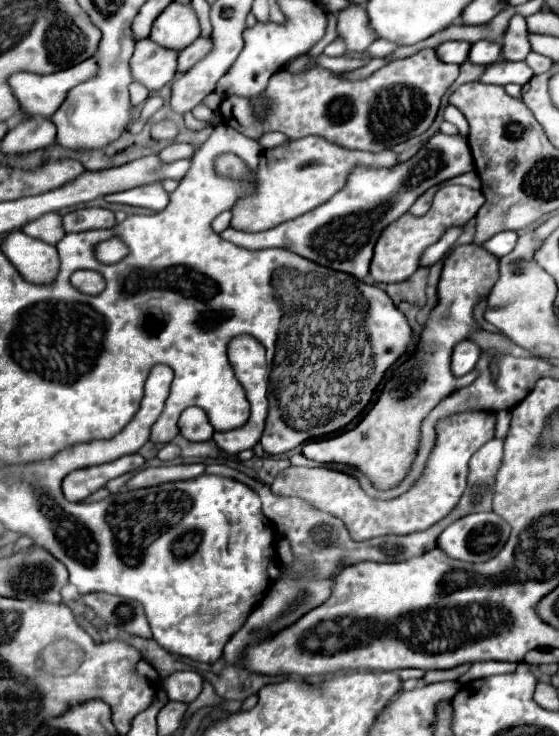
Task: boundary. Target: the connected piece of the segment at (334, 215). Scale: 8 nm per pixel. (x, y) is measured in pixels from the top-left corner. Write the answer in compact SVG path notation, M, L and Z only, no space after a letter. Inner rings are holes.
M437 132L411 160L401 162L393 168L355 166L347 176L347 184L341 192L337 192L329 202L295 220L283 222L271 230L255 234L225 228L219 236L251 250L279 246L327 268L335 268L353 274L359 280L365 280L369 274L369 262L379 232L387 224L397 220L401 214L405 214L411 204L431 186L475 170L469 150L471 148L463 136L445 136Z

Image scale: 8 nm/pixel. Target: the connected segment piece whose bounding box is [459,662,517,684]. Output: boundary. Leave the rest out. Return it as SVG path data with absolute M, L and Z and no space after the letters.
M475 662L467 670L467 674L463 678L459 678L459 684L467 684L475 678L485 678L485 676L493 676L493 674L509 674L509 672L513 672L513 668L517 668L517 664L513 664L513 662Z

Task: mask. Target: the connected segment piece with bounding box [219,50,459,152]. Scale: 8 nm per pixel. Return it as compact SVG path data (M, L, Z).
M421 50L409 58L391 60L387 66L383 66L381 70L373 72L369 78L359 82L341 80L337 74L325 68L313 68L303 74L277 72L275 76L271 76L269 86L265 90L265 100L269 102L269 108L263 118L257 116L253 102L249 98L237 98L237 96L225 98L219 106L219 114L227 126L233 126L237 132L241 132L247 138L259 138L259 134L263 132L277 130L277 132L283 132L287 138L303 138L303 136L315 134L343 148L383 152L393 148L395 144L401 144L409 138L423 134L433 124L439 110L441 96L457 80L457 76L459 76L459 64L441 62L435 56L435 50Z

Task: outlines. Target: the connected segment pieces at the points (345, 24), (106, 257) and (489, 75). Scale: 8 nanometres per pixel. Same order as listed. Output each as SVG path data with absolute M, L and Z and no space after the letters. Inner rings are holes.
M351 4L337 14L337 34L345 40L349 52L363 52L375 42L375 34L367 28L367 12L357 4Z
M119 238L99 242L95 248L95 258L104 264L114 264L129 253L127 245Z
M499 62L499 64L487 66L485 74L481 76L481 82L499 84L499 86L515 82L515 84L523 86L531 78L533 78L533 72L527 68L525 62Z

